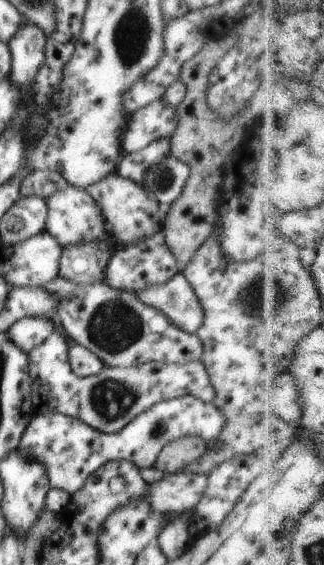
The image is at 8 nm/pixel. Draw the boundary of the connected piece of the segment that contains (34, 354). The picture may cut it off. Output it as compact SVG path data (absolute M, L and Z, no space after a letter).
M58 327L47 336L45 342L35 346L31 352L27 352L29 376L32 379L31 402L33 408L45 408L49 412L61 412L61 414L81 420L84 424L103 433L120 432L137 414L151 408L160 401L181 398L181 396L195 396L203 402L213 403L215 400L215 388L211 385L211 378L205 371L203 364L193 360L189 364L163 364L151 362L139 366L109 367L105 366L99 375L91 377L77 376L69 365L70 341Z

